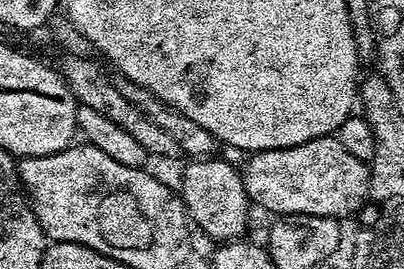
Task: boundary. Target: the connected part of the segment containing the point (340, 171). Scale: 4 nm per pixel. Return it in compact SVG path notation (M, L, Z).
M335 136L316 138L291 148L258 150L250 158L253 159L243 166L245 191L254 207L262 206L273 216L314 214L345 220L348 214L356 215L362 209L369 166L355 160Z

